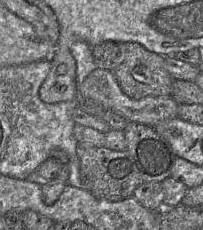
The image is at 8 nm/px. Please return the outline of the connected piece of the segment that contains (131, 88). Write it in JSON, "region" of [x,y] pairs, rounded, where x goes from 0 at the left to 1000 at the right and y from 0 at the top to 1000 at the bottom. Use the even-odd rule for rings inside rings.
{"region":[[[675,183],[596,187],[596,222],[606,261],[552,313],[616,409],[665,430],[842,417],[857,339],[818,300],[808,243],[724,217]]]}

